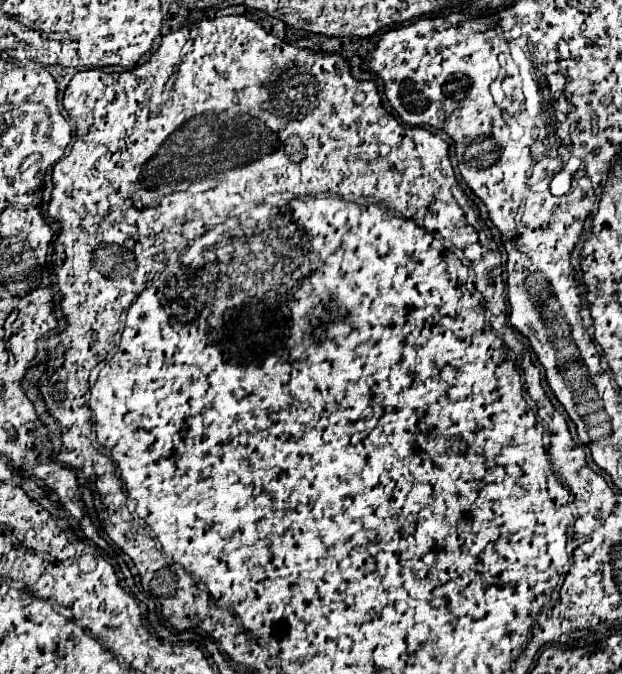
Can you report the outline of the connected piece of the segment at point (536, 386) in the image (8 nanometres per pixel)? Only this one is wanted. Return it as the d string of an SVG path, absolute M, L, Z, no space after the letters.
M532 365L524 372L524 389L529 396L537 403L539 408L549 410L551 413L555 408L547 398L544 389L541 386L541 376L538 367Z

